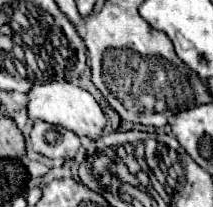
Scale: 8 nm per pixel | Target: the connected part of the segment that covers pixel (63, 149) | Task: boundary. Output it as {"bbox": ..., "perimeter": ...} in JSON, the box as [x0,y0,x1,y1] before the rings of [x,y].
{"bbox":[31,119,81,159],"perimeter":[[[37,119],[33,125],[31,143],[37,153],[51,157],[51,159],[71,159],[71,157],[75,157],[79,145],[81,145],[81,141],[75,133],[71,133],[63,127],[45,123],[41,119]]]}

